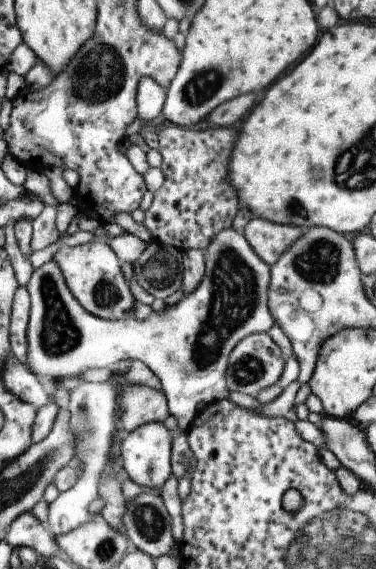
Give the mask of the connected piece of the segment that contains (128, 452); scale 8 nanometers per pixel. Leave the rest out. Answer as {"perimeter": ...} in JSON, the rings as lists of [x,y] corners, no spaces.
{"perimeter":[[[161,422],[145,424],[141,426],[141,430],[127,434],[123,442],[121,458],[129,480],[141,484],[147,492],[161,494],[163,484],[169,480],[169,476],[173,476],[173,440],[175,440],[175,434],[169,432],[167,426]]]}

